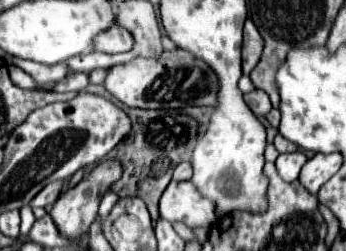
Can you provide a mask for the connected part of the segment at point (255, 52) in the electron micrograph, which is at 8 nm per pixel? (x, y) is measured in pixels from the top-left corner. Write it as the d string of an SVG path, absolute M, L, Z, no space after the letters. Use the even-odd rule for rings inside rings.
M247 20L243 28L243 74L245 76L249 76L251 70L259 64L261 54L263 54L263 38L257 32L255 24Z

